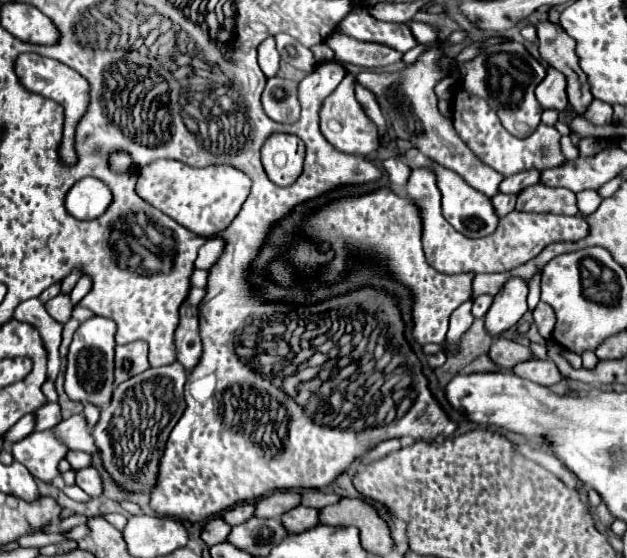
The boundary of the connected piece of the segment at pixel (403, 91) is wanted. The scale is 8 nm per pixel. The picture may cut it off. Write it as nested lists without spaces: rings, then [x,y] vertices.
[[[411,22],[409,28],[411,28],[411,34],[415,36],[415,40],[421,44],[431,44],[431,50],[421,54],[419,60],[413,66],[405,68],[403,72],[395,72],[395,74],[361,72],[361,74],[357,74],[357,80],[377,96],[385,118],[391,122],[391,126],[399,138],[413,140],[413,144],[417,144],[417,150],[421,154],[425,154],[433,162],[441,164],[443,168],[457,172],[467,184],[471,184],[475,190],[483,192],[485,196],[491,198],[497,194],[499,182],[503,180],[503,176],[497,170],[493,170],[491,166],[483,164],[467,148],[467,144],[455,134],[451,120],[443,118],[437,110],[437,98],[435,98],[433,88],[435,88],[435,82],[439,82],[439,78],[443,78],[443,74],[439,72],[439,68],[435,64],[439,58],[439,50],[435,46],[437,32],[433,26],[423,24],[423,22]]]

